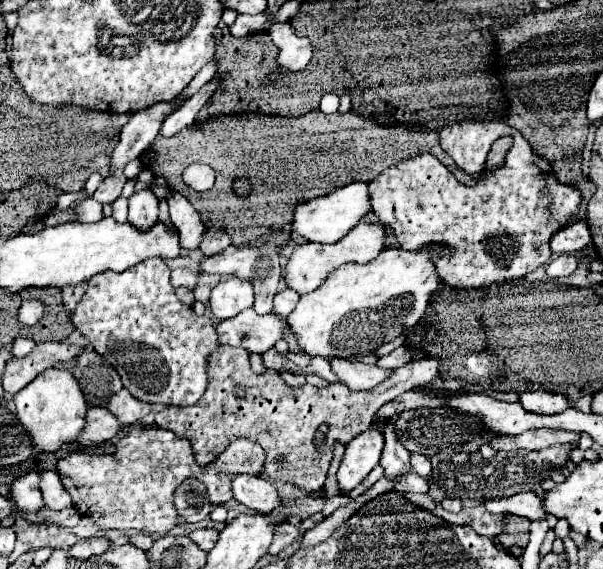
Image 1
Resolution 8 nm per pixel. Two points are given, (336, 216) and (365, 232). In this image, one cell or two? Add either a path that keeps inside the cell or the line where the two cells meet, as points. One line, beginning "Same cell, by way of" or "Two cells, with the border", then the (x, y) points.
Two cells, with the border (308, 242), (335, 244), (347, 233), (350, 233), (350, 230), (355, 228), (355, 225), (365, 221)

